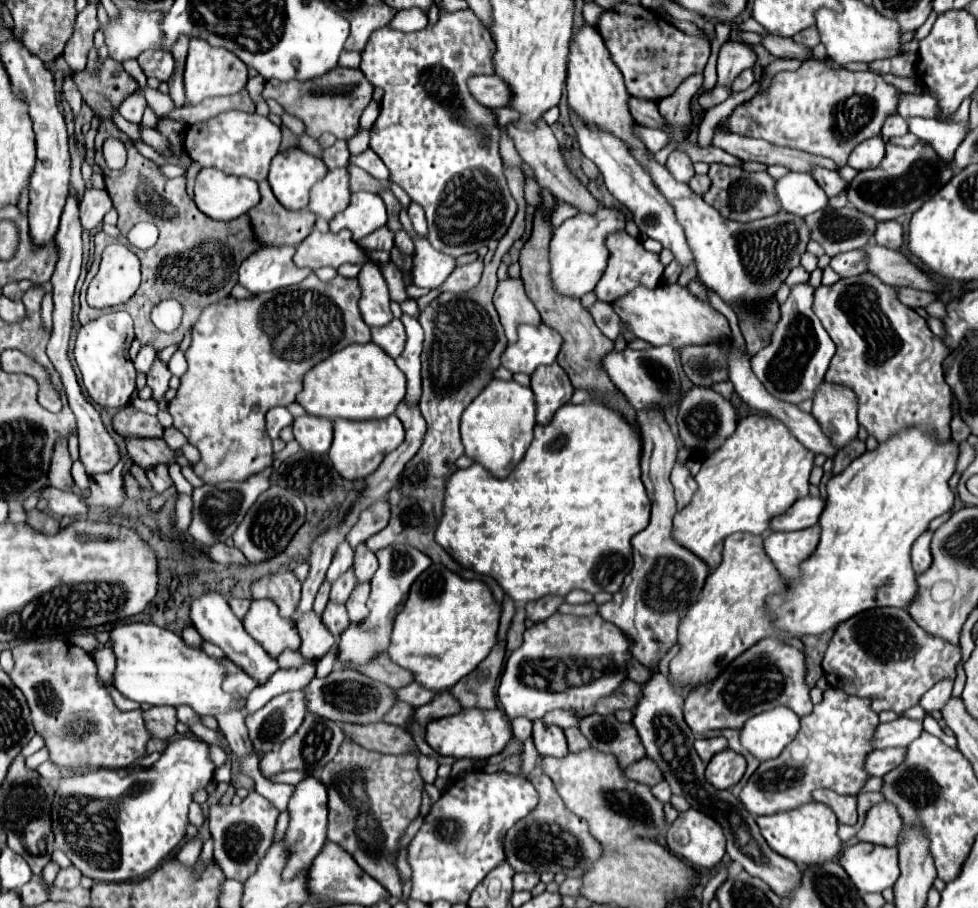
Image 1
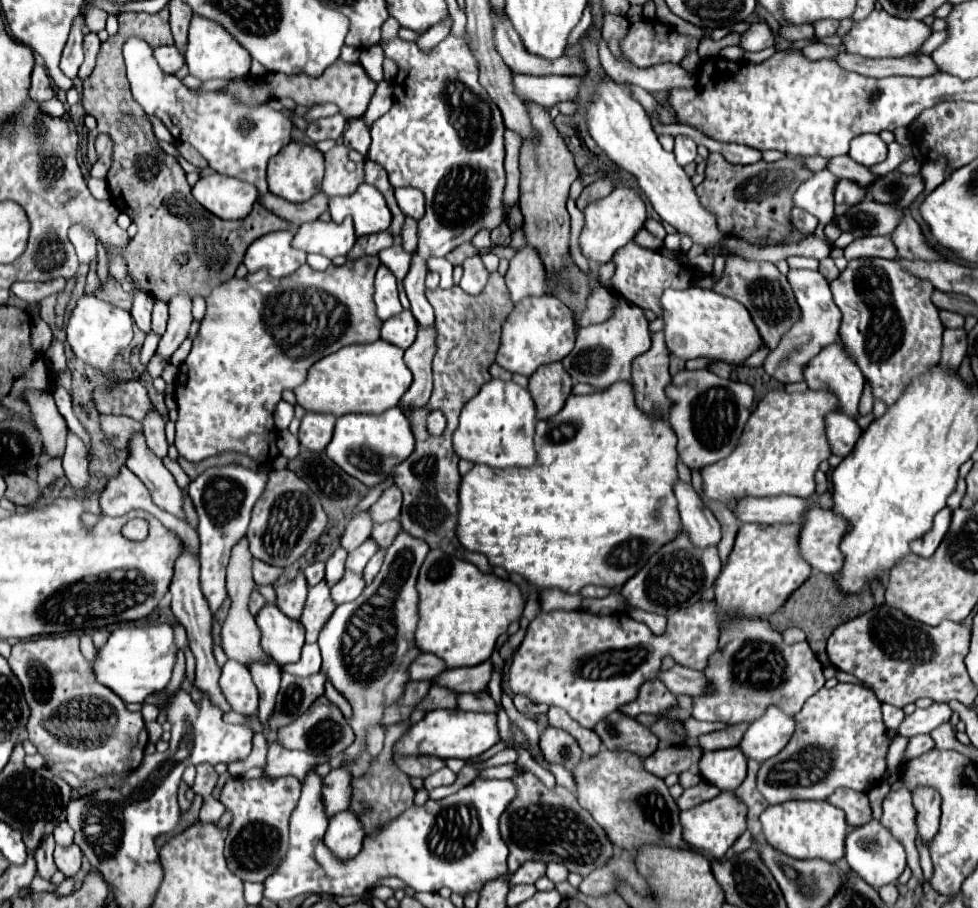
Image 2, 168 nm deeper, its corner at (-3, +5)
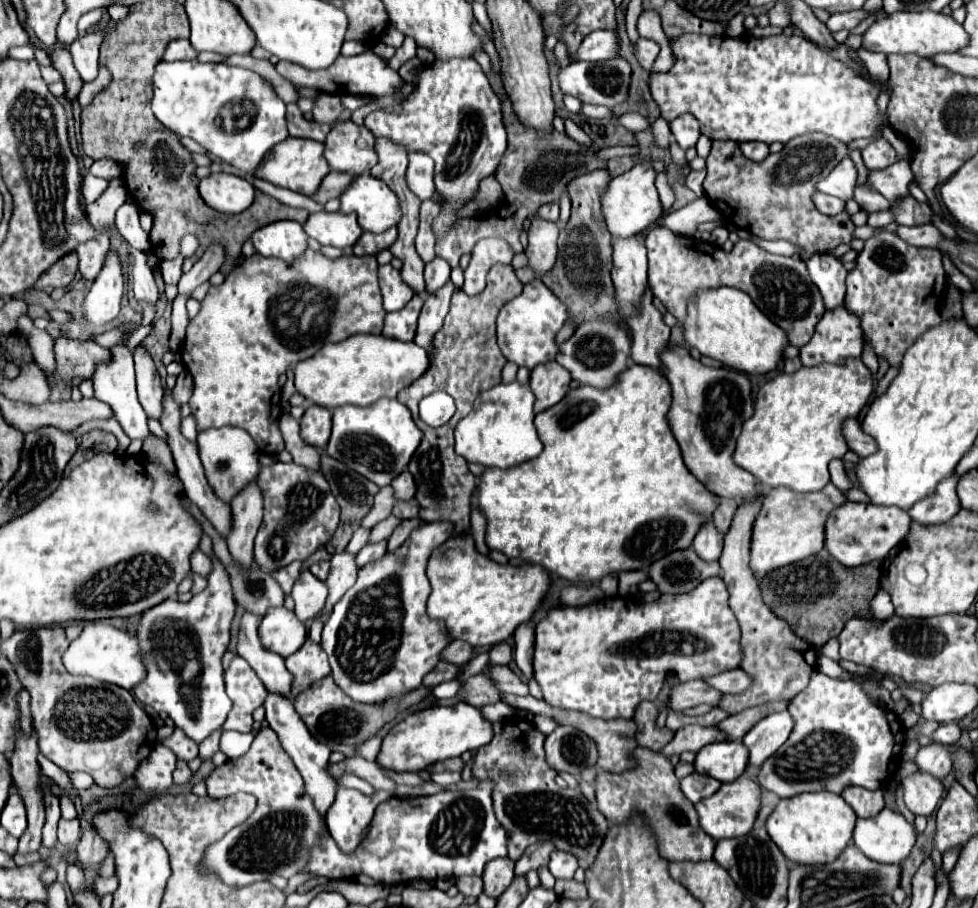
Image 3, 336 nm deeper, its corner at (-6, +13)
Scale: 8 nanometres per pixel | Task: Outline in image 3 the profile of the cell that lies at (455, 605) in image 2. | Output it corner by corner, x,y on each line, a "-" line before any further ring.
471,535
435,547
427,577
433,587
427,603
429,619
443,621
451,639
465,639
471,647
491,647
509,639
515,627
535,613
549,587
549,573
543,567
499,565
475,549

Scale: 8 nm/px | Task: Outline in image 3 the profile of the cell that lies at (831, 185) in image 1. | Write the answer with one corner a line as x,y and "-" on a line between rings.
857,185
857,187
855,187
855,193
853,193
853,199
855,199
855,201
859,203
859,207
865,209
867,213
871,213
871,211
887,211
887,209
889,209
889,201
887,201
881,193
873,191
873,189
867,187
867,185

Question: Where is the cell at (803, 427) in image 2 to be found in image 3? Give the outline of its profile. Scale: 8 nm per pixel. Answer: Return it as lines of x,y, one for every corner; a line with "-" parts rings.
853,359
845,367
821,363
821,367
801,367
787,375
781,373
767,381
755,399
755,411
743,425
733,453
735,465
749,471
759,483
767,487
787,487
793,491
819,491
829,483
827,465
831,459
841,459
849,447
841,435
841,423
847,417
857,417
873,391
873,377
861,359

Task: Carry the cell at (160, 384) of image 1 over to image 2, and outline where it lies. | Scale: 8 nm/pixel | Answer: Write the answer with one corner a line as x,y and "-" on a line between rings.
178,293
174,295
174,299
170,299
168,329
160,339
158,355
172,357
178,345
186,339
190,323
192,323
192,297
188,293

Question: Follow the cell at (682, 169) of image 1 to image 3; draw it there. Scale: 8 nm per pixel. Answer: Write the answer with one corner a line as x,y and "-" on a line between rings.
681,115
671,123
671,133
675,135
675,141
679,143
679,147
683,151
687,151
689,147
695,147
697,139
699,139
699,123
697,119
693,119
693,115

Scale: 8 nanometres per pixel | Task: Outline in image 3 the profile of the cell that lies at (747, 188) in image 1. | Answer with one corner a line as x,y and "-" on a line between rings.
803,135
791,139
779,153
771,153
763,161
749,161
741,155
739,143
713,141
707,157
707,177
703,181
709,203
723,215
727,225
745,229
763,239
785,239
811,247
809,251
825,251
839,243
849,243
855,225
847,213
835,217
821,215
811,201
813,183
827,175
843,157
847,145
827,135

